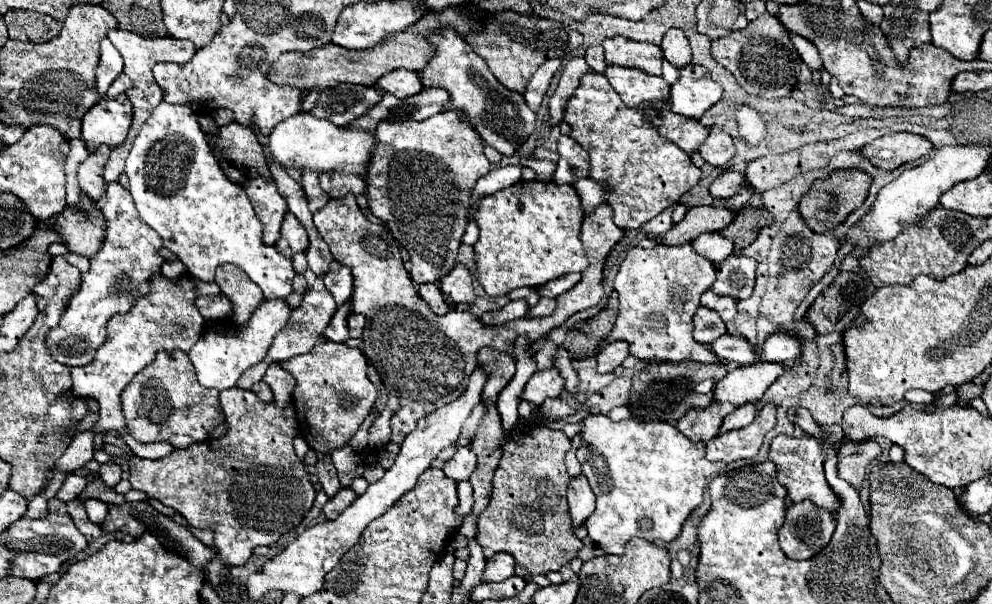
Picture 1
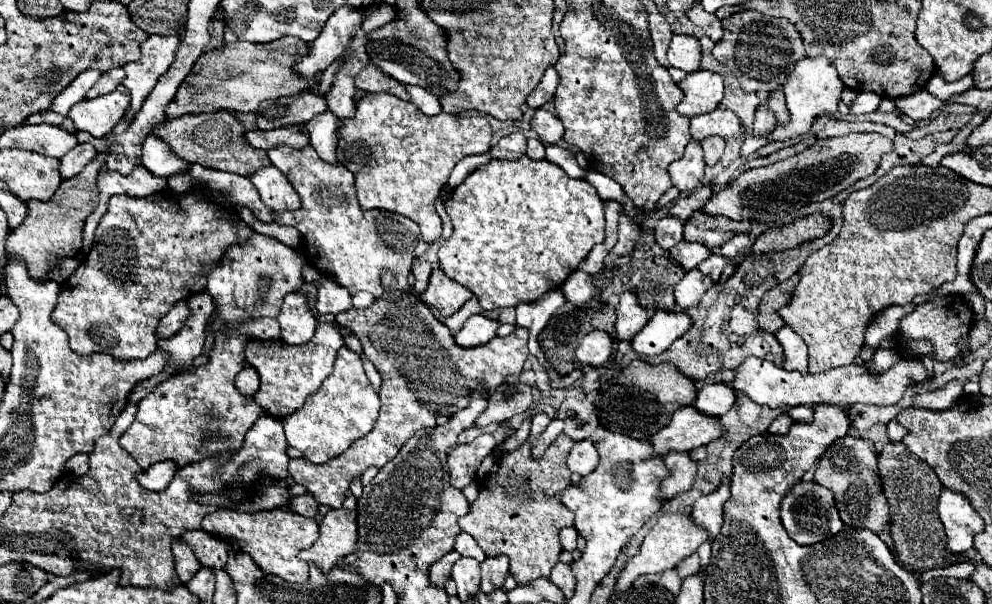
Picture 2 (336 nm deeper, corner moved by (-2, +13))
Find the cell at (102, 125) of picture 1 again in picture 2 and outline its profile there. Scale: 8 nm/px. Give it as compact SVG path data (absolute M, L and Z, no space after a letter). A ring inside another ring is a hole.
M118 85L112 93L76 103L70 109L70 119L78 131L88 131L94 137L108 135L126 115L130 107L130 91Z

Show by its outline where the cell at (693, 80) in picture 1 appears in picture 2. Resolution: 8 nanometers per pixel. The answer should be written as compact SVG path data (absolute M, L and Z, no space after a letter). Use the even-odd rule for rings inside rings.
M704 69L688 73L686 79L678 83L678 87L684 91L684 99L678 105L678 113L686 117L710 113L720 105L724 93L722 77Z

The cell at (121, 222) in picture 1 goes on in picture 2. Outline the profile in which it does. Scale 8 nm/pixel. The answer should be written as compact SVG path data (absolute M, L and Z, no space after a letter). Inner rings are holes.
M164 191L162 195L150 195L134 199L128 195L110 197L108 211L98 225L94 247L84 257L82 265L66 283L58 295L58 305L52 311L52 321L62 327L70 339L70 347L76 353L108 353L116 359L142 359L156 351L156 327L170 307L198 293L206 287L210 271L218 265L224 249L244 241L252 235L252 229L240 221L226 221L218 215L216 205L202 195L180 195Z

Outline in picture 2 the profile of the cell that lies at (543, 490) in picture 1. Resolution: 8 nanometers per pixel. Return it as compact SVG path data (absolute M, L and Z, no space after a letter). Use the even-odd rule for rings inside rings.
M548 413L532 415L532 431L528 439L518 449L500 455L498 471L480 481L478 499L470 505L470 513L460 517L462 531L478 541L486 557L510 557L510 573L516 583L548 577L562 551L558 533L560 529L574 525L574 513L560 499L560 493L570 487L572 473L566 467L566 457L572 451L574 441L560 433L542 457L532 457L530 453L530 445L536 443L550 421Z

